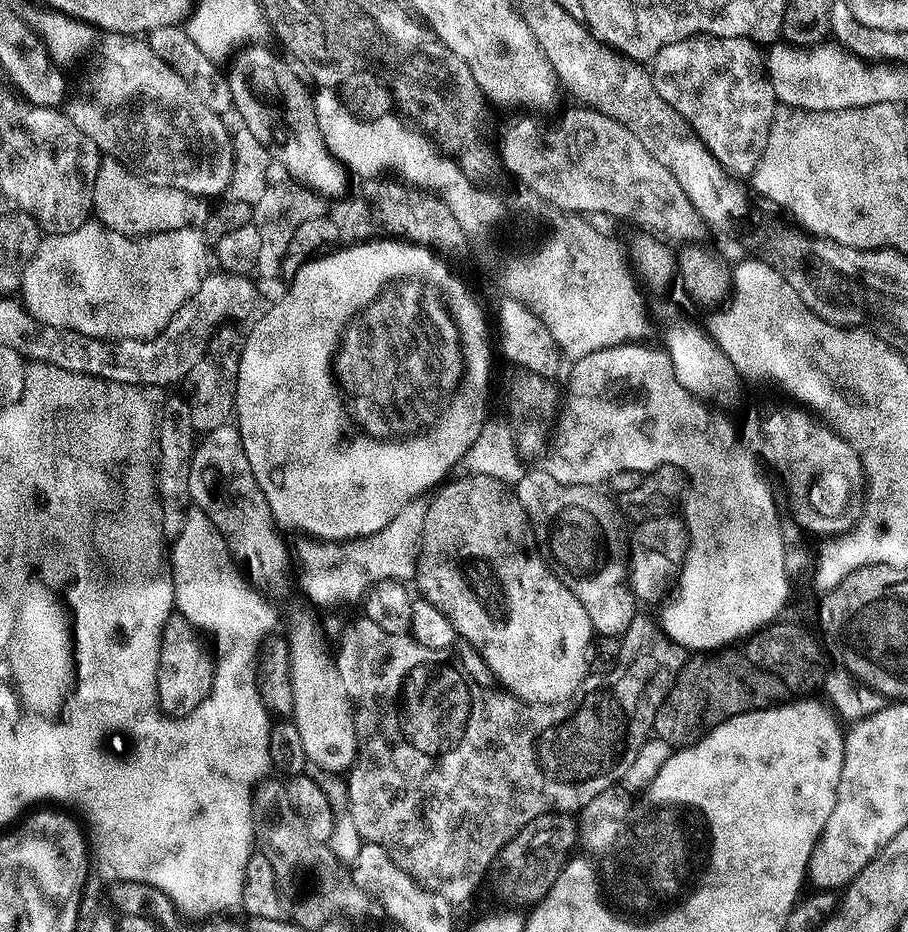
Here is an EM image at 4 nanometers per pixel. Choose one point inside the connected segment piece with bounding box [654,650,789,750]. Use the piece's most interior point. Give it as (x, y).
(712, 688)

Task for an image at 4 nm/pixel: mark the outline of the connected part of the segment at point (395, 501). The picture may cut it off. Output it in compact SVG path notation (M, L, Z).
M377 238L344 247L300 267L295 280L291 281L289 288L292 289L253 326L252 333L246 336L240 349L234 413L246 456L260 488L268 498L273 515L283 523L285 520L296 528L306 528L310 531L308 533L327 541L352 540L385 528L405 506L423 497L427 488L436 483L439 485L449 475L447 472L463 461L474 438L478 438L478 434L486 427L486 420L476 420L476 416L468 416L468 420L452 420L452 416L444 412L448 404L444 404L444 400L440 400L440 396L432 392L432 380L436 380L436 370L428 368L426 356L422 354L424 348L416 348L416 310L422 314L424 304L438 304L432 298L432 286L428 284L428 274L434 266L430 257L434 252L419 244L401 242L396 238Z

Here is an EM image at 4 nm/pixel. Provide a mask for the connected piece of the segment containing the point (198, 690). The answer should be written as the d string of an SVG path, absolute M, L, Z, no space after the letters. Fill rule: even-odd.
M174 612L163 627L160 642L158 682L160 705L173 716L184 716L208 696L213 685L215 659L195 625L180 613Z

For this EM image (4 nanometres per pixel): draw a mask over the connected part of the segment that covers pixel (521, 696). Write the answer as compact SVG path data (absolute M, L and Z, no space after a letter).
M464 474L461 477L461 480L449 479L439 489L441 492L433 500L427 501L426 522L420 539L420 553L416 559L414 584L420 587L419 595L423 599L438 606L438 610L442 610L442 614L446 614L446 618L450 618L457 637L461 641L465 640L463 643L467 647L476 650L486 666L489 667L493 677L498 682L500 679L499 687L501 689L507 690L516 699L522 700L526 704L563 704L575 697L576 691L589 675L588 647L592 645L594 639L590 618L586 614L586 610L582 610L582 602L578 602L578 598L574 598L574 594L570 594L570 590L566 590L566 586L562 586L562 582L558 582L558 578L548 568L544 555L540 553L540 548L536 545L536 535L532 529L530 518L526 514L526 510L522 510L522 502L518 502L515 491L504 481L495 480L489 476Z

